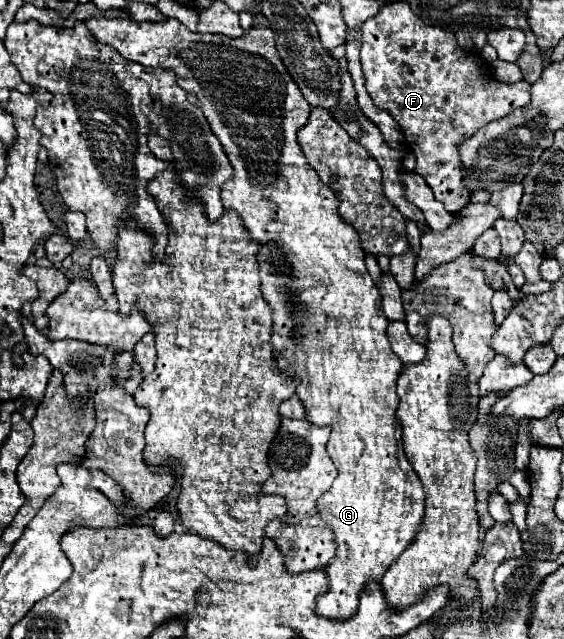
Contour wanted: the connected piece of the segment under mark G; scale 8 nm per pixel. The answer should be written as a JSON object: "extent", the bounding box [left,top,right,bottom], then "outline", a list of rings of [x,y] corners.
{"extent":[84,17,424,619],"outline":[[[94,17],[94,19],[86,19],[84,21],[88,31],[104,45],[112,45],[124,59],[128,61],[136,61],[148,67],[162,67],[162,69],[172,69],[178,77],[178,85],[182,89],[188,91],[188,101],[202,107],[212,131],[216,133],[216,137],[220,139],[232,167],[234,167],[234,177],[226,183],[226,187],[222,187],[222,203],[226,211],[236,211],[244,223],[244,227],[248,229],[248,235],[254,237],[254,241],[260,245],[258,249],[258,265],[260,265],[260,279],[262,279],[262,297],[266,297],[266,303],[272,309],[272,317],[274,317],[274,327],[272,327],[272,353],[274,359],[278,363],[278,369],[282,373],[290,373],[296,375],[300,379],[298,387],[296,387],[296,395],[300,397],[304,409],[306,409],[306,421],[314,423],[316,427],[330,427],[332,435],[330,441],[326,445],[330,459],[334,461],[336,469],[338,469],[338,477],[332,483],[330,491],[326,491],[320,499],[318,499],[318,509],[320,509],[320,519],[334,531],[334,541],[336,541],[336,555],[334,559],[328,563],[326,577],[328,577],[328,585],[330,589],[322,595],[316,597],[318,605],[316,605],[316,615],[320,617],[330,617],[330,619],[350,619],[356,615],[358,611],[358,599],[360,593],[364,591],[368,581],[380,581],[382,575],[386,573],[386,569],[398,559],[398,555],[416,539],[420,527],[422,527],[422,519],[424,519],[424,487],[416,475],[416,471],[412,469],[412,465],[408,463],[406,455],[404,455],[404,447],[402,447],[402,423],[396,417],[396,409],[398,409],[398,395],[396,395],[396,381],[400,377],[402,371],[402,361],[394,355],[390,341],[386,337],[386,327],[388,327],[388,319],[382,313],[382,305],[380,305],[380,291],[378,287],[372,283],[366,265],[364,265],[364,251],[360,247],[360,239],[358,233],[354,231],[354,227],[346,221],[342,221],[338,217],[338,199],[334,195],[334,191],[324,185],[318,175],[314,173],[314,169],[308,167],[308,161],[296,141],[296,131],[298,127],[306,125],[308,115],[310,115],[310,105],[306,103],[306,99],[302,97],[302,93],[298,91],[298,85],[294,83],[294,79],[290,79],[290,73],[286,71],[278,51],[276,51],[276,43],[274,43],[274,31],[270,31],[270,27],[262,27],[262,25],[252,25],[250,33],[244,33],[240,39],[230,39],[226,35],[204,35],[204,33],[192,33],[186,27],[182,27],[182,23],[178,23],[176,19],[166,19],[162,23],[134,23],[130,19],[106,19],[106,17]]]}

